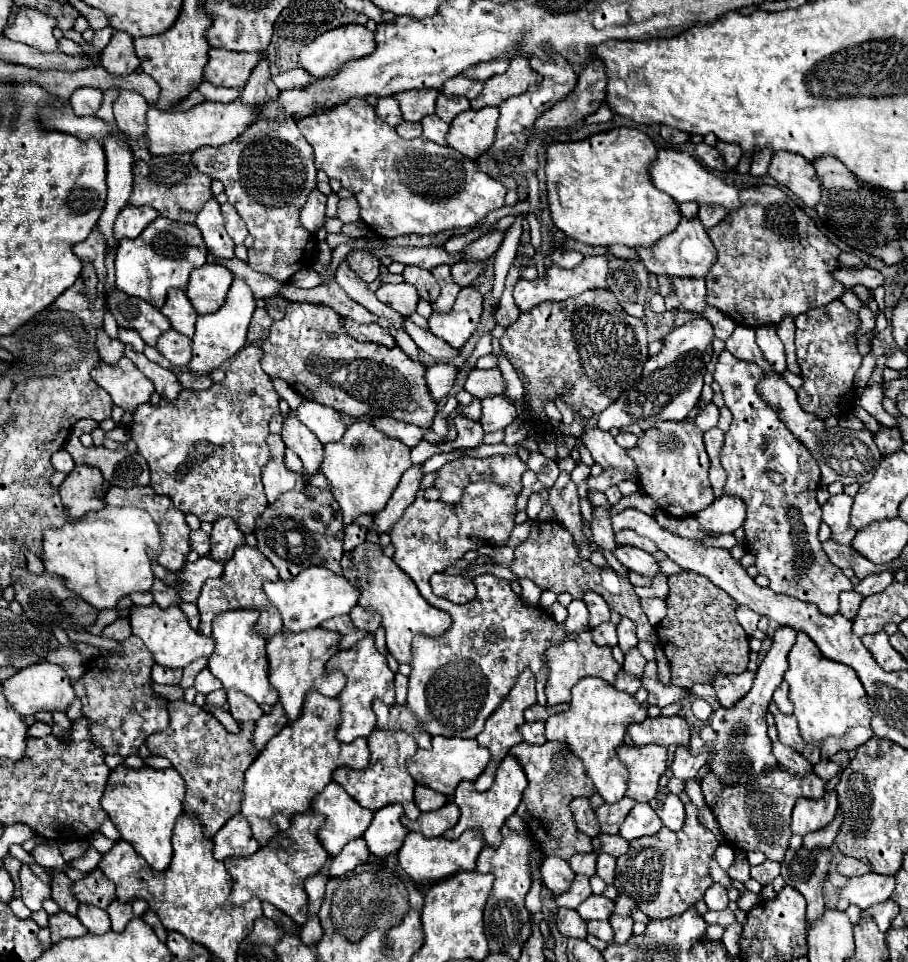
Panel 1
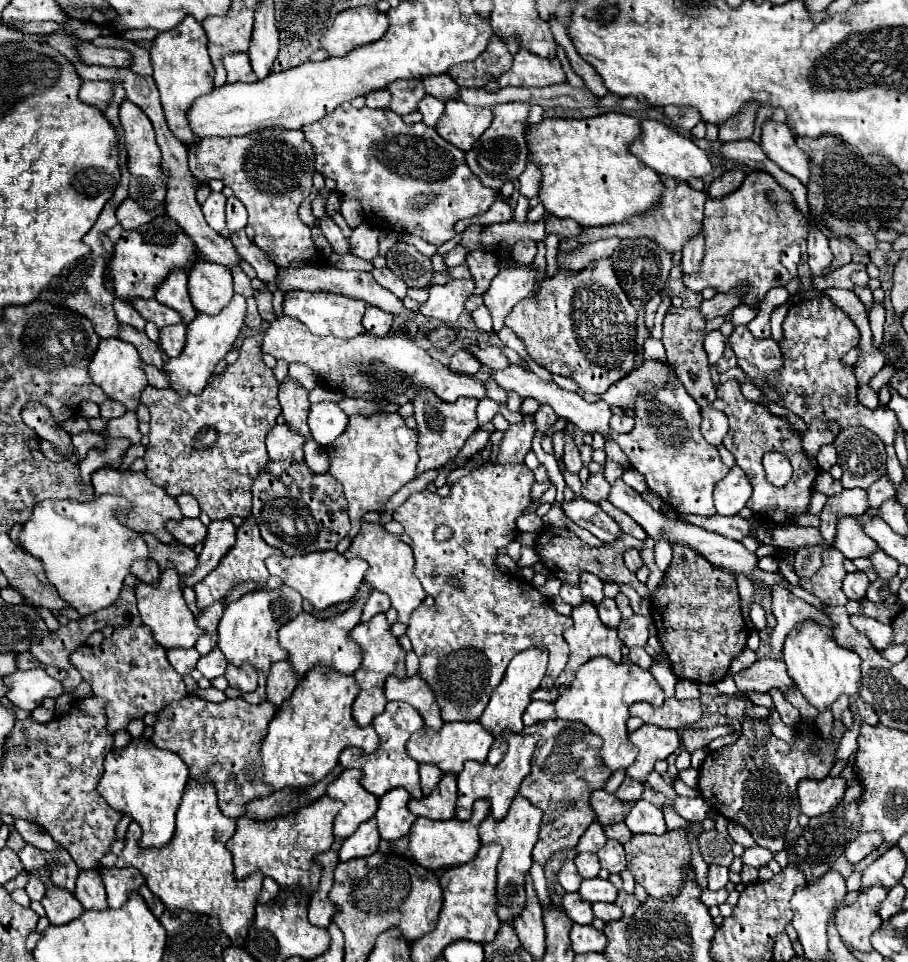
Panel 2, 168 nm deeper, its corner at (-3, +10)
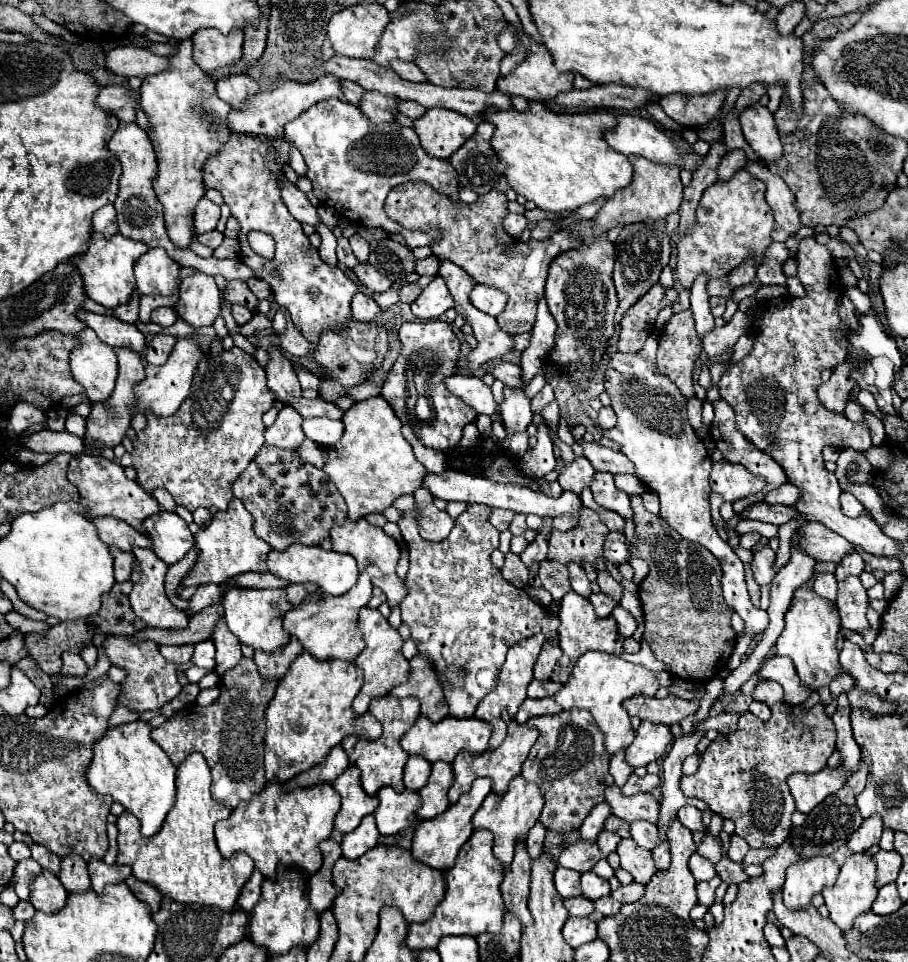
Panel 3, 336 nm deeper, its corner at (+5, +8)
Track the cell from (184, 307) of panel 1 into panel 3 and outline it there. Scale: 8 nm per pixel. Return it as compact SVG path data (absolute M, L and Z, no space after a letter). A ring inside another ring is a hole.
M150 248L148 254L142 254L134 264L136 288L140 294L162 294L170 296L180 266L166 254L162 248Z

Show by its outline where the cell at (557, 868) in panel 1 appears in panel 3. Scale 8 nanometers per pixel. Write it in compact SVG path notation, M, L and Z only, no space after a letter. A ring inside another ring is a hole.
M558 866L554 872L554 884L556 884L556 890L562 898L574 898L574 896L582 894L580 874L576 870L568 870L568 868Z

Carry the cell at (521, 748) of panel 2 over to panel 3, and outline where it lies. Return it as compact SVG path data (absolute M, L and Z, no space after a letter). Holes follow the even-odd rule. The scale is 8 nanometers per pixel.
M506 710L502 712L502 720L504 720L506 726L508 726L508 734L506 734L502 746L498 746L496 750L486 750L486 752L482 752L482 754L470 754L470 752L462 750L462 754L458 754L458 758L454 758L454 762L452 762L452 766L454 766L454 784L452 784L450 792L448 792L450 804L454 804L464 792L468 792L470 786L472 786L472 782L474 782L476 778L480 778L480 776L492 778L492 780L494 780L492 790L494 790L496 794L504 794L504 792L508 790L508 782L510 782L514 776L520 774L520 766L522 766L522 762L526 760L526 754L530 752L530 748L532 748L534 742L538 740L538 730L536 730L536 728L528 728L526 724L518 724L514 718L508 716Z

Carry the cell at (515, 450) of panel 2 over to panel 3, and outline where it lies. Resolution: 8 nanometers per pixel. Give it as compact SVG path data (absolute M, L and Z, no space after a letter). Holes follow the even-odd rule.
M504 386L504 398L500 404L500 414L506 426L508 434L526 430L526 426L532 420L532 408L530 408L530 398L526 398L522 388L510 388Z

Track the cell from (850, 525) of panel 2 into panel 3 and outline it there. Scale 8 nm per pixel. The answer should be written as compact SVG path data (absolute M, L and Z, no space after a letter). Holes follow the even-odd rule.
M808 522L800 526L792 538L792 544L798 544L808 556L816 562L840 562L846 552L854 546L846 542L846 538L826 530L826 526L818 526L816 522Z

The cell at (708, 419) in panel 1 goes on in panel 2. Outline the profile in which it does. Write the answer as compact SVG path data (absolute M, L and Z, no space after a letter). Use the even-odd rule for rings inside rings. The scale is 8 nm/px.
M670 306L664 316L664 336L662 336L668 360L674 364L682 386L688 390L688 394L696 400L700 408L708 408L716 400L716 388L710 380L710 364L706 360L706 352L702 346L704 326L706 322L702 320L702 316L698 316L698 310Z

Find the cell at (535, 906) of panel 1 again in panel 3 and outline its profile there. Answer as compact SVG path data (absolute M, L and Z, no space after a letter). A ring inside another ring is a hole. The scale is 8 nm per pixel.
M580 708L562 710L558 714L546 714L532 720L534 726L540 728L540 738L522 764L522 776L528 782L536 782L546 798L540 822L548 830L556 832L576 830L588 812L604 800L604 790L614 784L608 772L610 754L604 748L604 734L596 726L592 714Z

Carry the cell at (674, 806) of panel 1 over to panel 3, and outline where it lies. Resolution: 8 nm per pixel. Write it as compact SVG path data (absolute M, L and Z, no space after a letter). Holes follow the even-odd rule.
M684 806L684 808L680 808L680 810L678 810L678 818L680 818L680 822L682 822L686 828L690 828L692 832L696 832L696 830L704 832L704 830L706 830L706 826L702 824L702 812L700 812L698 808L694 808L694 806Z

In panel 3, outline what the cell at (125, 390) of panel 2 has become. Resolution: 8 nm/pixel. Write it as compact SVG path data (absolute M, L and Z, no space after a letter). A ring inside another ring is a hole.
M84 328L80 334L76 334L76 340L80 344L74 346L70 354L72 376L84 386L86 396L92 404L106 402L116 384L116 354L108 344L98 340L94 330L90 328Z

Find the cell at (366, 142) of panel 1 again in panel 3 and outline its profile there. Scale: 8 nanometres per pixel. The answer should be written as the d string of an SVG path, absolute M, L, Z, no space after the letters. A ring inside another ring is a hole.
M326 98L316 106L310 106L296 120L286 124L284 136L300 150L306 160L306 176L312 182L314 196L334 208L338 214L354 224L368 228L382 228L390 236L402 236L406 248L430 246L438 238L436 232L422 234L394 224L384 212L384 200L388 192L400 182L422 180L440 194L458 200L458 176L448 160L426 156L418 142L418 134L412 128L404 128L398 122L372 124L358 110L358 106L340 102L338 98Z

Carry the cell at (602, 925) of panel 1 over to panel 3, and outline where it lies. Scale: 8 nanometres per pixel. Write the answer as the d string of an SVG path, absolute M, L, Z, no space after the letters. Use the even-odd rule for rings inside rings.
M608 894L608 896L604 896L604 898L600 898L600 900L596 902L596 910L598 910L598 912L602 912L604 916L610 916L610 914L618 912L618 910L620 910L620 906L622 906L622 902L614 900L610 894Z

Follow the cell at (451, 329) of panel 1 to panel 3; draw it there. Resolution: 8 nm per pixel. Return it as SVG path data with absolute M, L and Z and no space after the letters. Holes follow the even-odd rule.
M436 276L416 298L416 302L412 304L412 312L420 320L434 320L440 318L452 306L454 300L446 288L446 282L442 282L442 278Z

